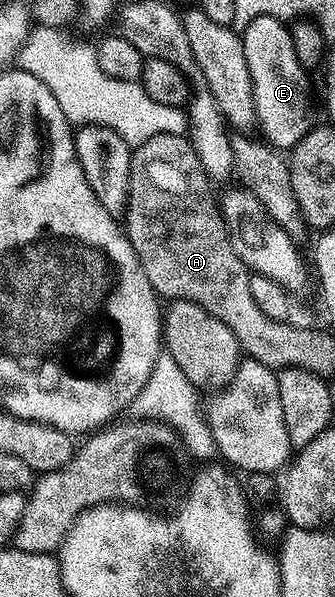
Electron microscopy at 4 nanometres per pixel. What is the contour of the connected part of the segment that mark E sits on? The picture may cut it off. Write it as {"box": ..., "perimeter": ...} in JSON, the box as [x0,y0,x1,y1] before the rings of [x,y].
{"box":[240,16,313,151],"perimeter":[[[258,16],[240,32],[249,75],[253,79],[254,113],[262,138],[280,151],[293,149],[313,127],[309,73],[297,59],[291,30],[275,16]]]}

